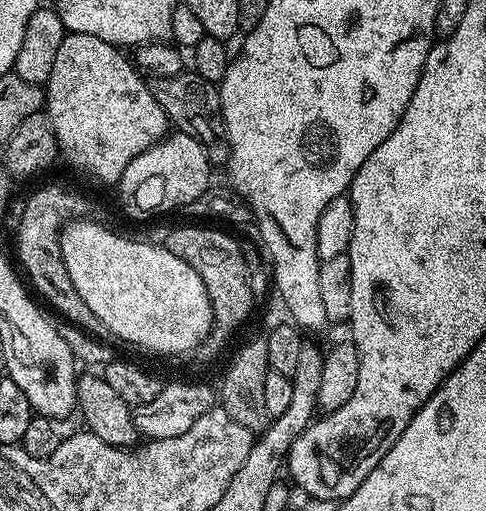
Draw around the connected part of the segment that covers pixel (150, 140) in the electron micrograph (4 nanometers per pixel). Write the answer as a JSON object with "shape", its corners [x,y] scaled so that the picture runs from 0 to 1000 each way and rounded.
{"shape":[[[138,65],[128,76],[123,96],[115,102],[115,119],[107,123],[107,149],[99,149],[91,170],[91,221],[95,235],[103,245],[103,256],[111,262],[115,294],[121,303],[128,301],[154,325],[160,333],[179,333],[185,341],[195,341],[210,356],[226,356],[239,360],[255,344],[255,329],[263,329],[263,321],[272,321],[272,313],[280,305],[288,305],[288,297],[296,297],[305,290],[313,290],[323,278],[331,278],[344,268],[346,229],[337,211],[321,196],[317,182],[309,178],[302,155],[292,155],[288,147],[276,139],[278,123],[265,114],[259,115],[249,96],[230,86],[222,86],[214,78],[206,78],[198,70],[173,70],[171,67]]]}

